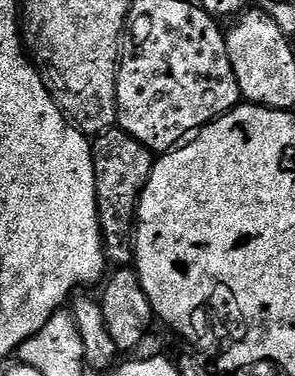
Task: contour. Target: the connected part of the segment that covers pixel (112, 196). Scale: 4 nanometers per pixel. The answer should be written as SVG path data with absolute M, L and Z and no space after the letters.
M119 128L95 135L91 144L104 254L111 265L113 262L113 267L128 268L136 260L136 211L140 209L140 197L152 175L154 155L134 140L134 136Z

